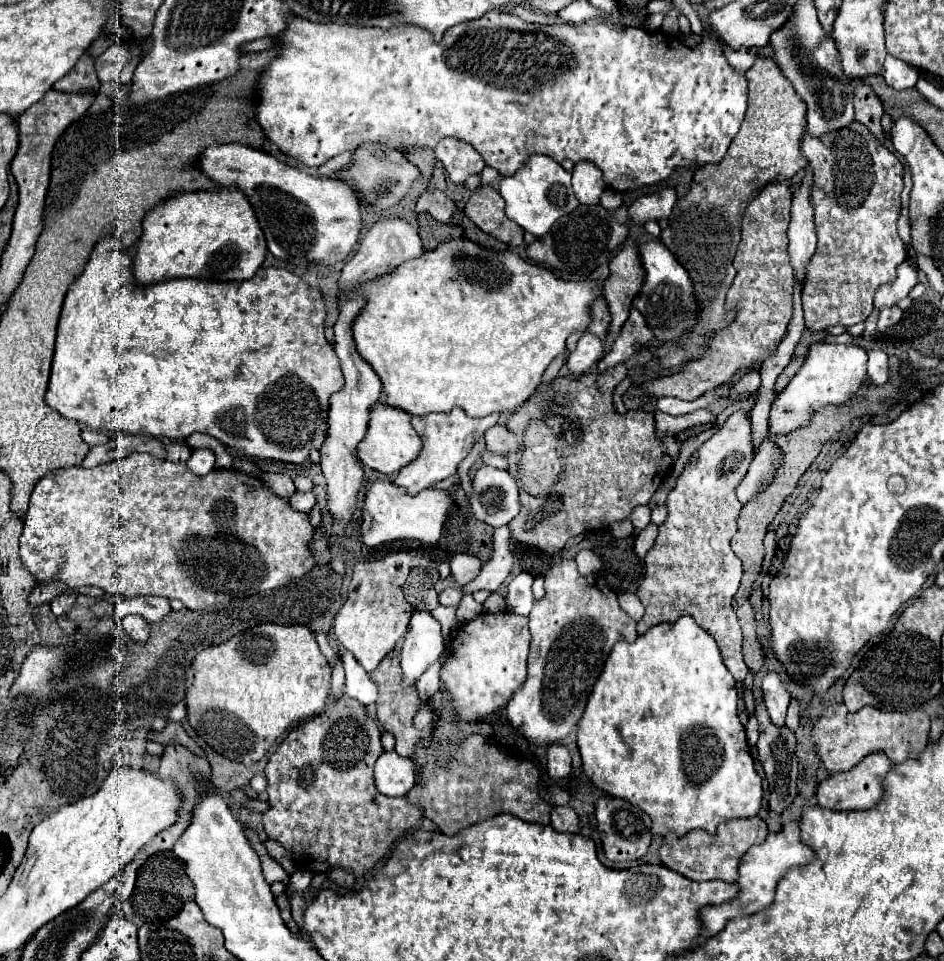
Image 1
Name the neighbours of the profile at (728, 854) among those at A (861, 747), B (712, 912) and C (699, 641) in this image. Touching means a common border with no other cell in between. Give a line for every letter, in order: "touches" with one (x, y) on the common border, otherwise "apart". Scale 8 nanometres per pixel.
A: apart
B: touches (748, 851)
C: touches (709, 834)

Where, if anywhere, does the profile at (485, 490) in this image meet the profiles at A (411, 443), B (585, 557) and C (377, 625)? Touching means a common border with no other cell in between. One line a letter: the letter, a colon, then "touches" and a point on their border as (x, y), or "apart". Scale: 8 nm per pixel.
A: apart
B: apart
C: apart

